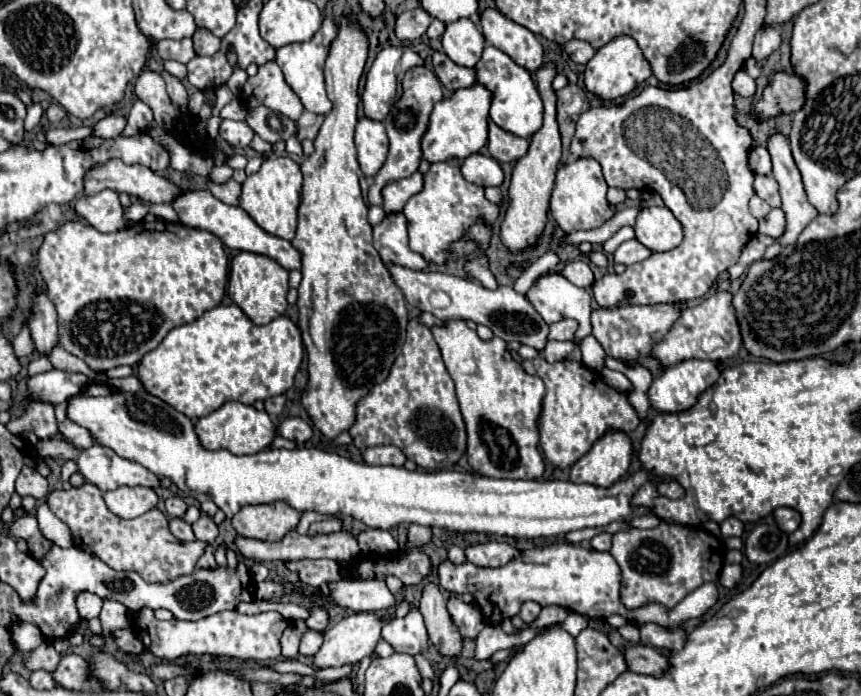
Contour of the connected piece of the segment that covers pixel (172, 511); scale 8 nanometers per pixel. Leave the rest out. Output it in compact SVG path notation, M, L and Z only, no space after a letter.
M176 496L168 498L164 504L166 504L166 512L168 512L170 518L182 518L184 512L186 512L186 508L188 508L186 502L182 498L176 498Z

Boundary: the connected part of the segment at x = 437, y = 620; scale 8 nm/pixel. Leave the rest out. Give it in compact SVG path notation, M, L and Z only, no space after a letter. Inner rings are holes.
M424 586L420 600L420 614L424 616L424 624L428 628L430 644L438 650L442 658L454 658L462 650L462 638L456 634L456 626L452 626L452 618L446 610L446 602L438 586Z

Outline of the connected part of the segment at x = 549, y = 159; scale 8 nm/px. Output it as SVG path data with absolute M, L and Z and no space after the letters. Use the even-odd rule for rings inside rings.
M544 64L536 72L536 84L544 102L544 124L542 128L530 138L530 148L524 158L520 158L514 166L512 172L512 182L508 190L508 210L506 218L500 228L500 238L504 246L508 246L510 252L520 252L526 246L534 244L536 238L542 234L548 218L548 200L554 188L556 180L556 170L558 170L558 160L562 154L562 144L560 144L560 134L558 134L558 124L556 124L556 94L552 90L552 78L556 76L556 68L552 64Z

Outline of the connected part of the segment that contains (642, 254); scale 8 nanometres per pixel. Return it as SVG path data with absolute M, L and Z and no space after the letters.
M628 240L628 242L620 244L618 250L614 252L614 262L628 266L628 264L636 264L640 260L646 260L650 254L652 252L646 246L642 246L638 240Z

